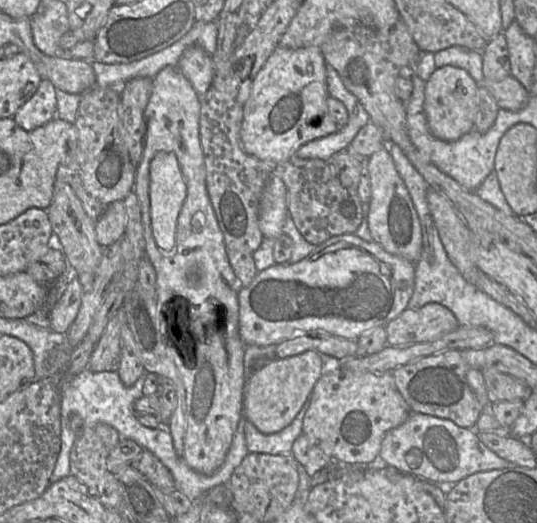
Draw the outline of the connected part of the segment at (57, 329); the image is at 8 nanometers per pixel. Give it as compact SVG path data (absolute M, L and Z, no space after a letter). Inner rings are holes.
M76 275L60 293L56 304L47 309L48 328L56 334L65 334L75 320L85 290Z

